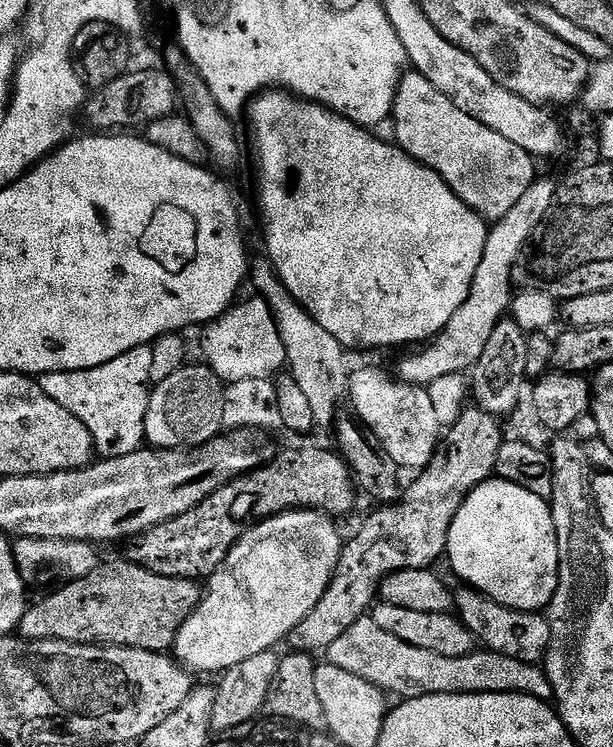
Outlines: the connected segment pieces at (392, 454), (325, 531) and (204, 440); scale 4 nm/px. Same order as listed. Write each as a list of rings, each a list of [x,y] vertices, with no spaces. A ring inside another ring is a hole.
[[[380,368],[353,371],[350,376],[350,404],[356,407],[355,415],[359,423],[374,433],[384,445],[388,459],[393,460],[401,470],[422,470],[436,454],[442,440],[442,427],[428,388],[418,384],[405,384],[393,373],[392,376]]]
[[[297,510],[283,512],[280,516],[271,516],[269,520],[252,525],[230,550],[222,566],[218,566],[218,570],[208,577],[200,604],[176,635],[175,659],[196,674],[223,674],[229,668],[238,666],[238,662],[254,658],[254,654],[273,651],[279,640],[287,641],[294,626],[298,626],[314,610],[314,606],[318,606],[340,564],[342,539],[336,524],[333,517],[322,512]]]
[[[185,363],[184,367],[178,370],[178,374],[170,374],[170,378],[166,378],[166,382],[157,384],[151,389],[146,410],[146,422],[144,423],[144,439],[157,450],[200,448],[203,444],[209,444],[215,436],[221,435],[225,431],[224,389],[226,385],[206,363],[192,363]]]

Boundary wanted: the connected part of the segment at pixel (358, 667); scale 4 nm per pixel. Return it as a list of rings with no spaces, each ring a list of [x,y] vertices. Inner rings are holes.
[[[365,618],[354,622],[334,646],[326,653],[327,663],[338,666],[338,670],[346,670],[349,674],[358,674],[358,678],[366,678],[374,686],[378,686],[385,694],[400,696],[401,701],[422,698],[430,694],[506,694],[517,692],[533,696],[548,702],[553,699],[552,683],[543,667],[526,662],[518,662],[518,658],[506,658],[506,654],[473,650],[462,658],[442,658],[442,654],[434,654],[431,650],[421,650],[418,646],[410,646],[410,642],[402,642],[402,638],[394,638],[394,634],[386,634],[378,622]]]

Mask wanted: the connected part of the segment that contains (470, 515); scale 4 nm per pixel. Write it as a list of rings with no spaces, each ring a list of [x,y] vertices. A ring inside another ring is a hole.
[[[499,478],[487,480],[462,502],[462,510],[458,510],[454,526],[450,526],[446,560],[452,563],[457,578],[464,580],[460,582],[477,588],[482,595],[502,606],[518,612],[539,613],[547,609],[560,585],[558,538],[551,503],[543,496],[530,494],[530,490],[522,490],[522,486],[514,486],[514,482]]]

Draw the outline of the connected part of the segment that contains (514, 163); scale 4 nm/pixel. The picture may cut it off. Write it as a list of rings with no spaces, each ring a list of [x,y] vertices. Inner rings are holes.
[[[405,71],[390,117],[396,124],[398,147],[438,173],[454,194],[485,221],[504,219],[538,179],[537,161],[529,152],[522,150],[522,146],[514,146],[510,138],[502,138],[498,130],[490,130],[490,126],[482,126],[470,114],[458,110],[421,72]]]

